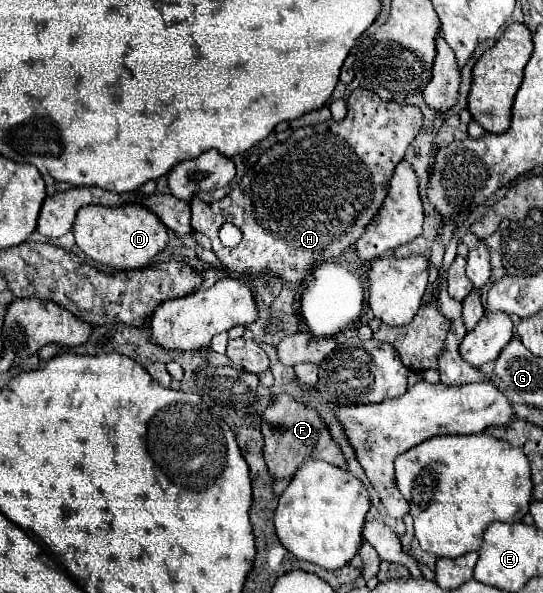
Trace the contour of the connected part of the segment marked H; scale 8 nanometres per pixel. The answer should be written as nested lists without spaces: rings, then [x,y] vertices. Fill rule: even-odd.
[[[364,88],[352,90],[346,104],[348,116],[342,122],[328,120],[324,124],[298,128],[288,140],[268,148],[222,200],[210,204],[198,198],[192,200],[192,228],[212,240],[212,250],[224,266],[258,278],[276,276],[298,282],[312,274],[318,264],[338,258],[364,234],[368,222],[376,216],[386,198],[394,168],[422,126],[422,112],[416,106],[386,102]],[[224,222],[232,222],[242,232],[242,242],[236,248],[226,248],[218,238],[218,230]]]

